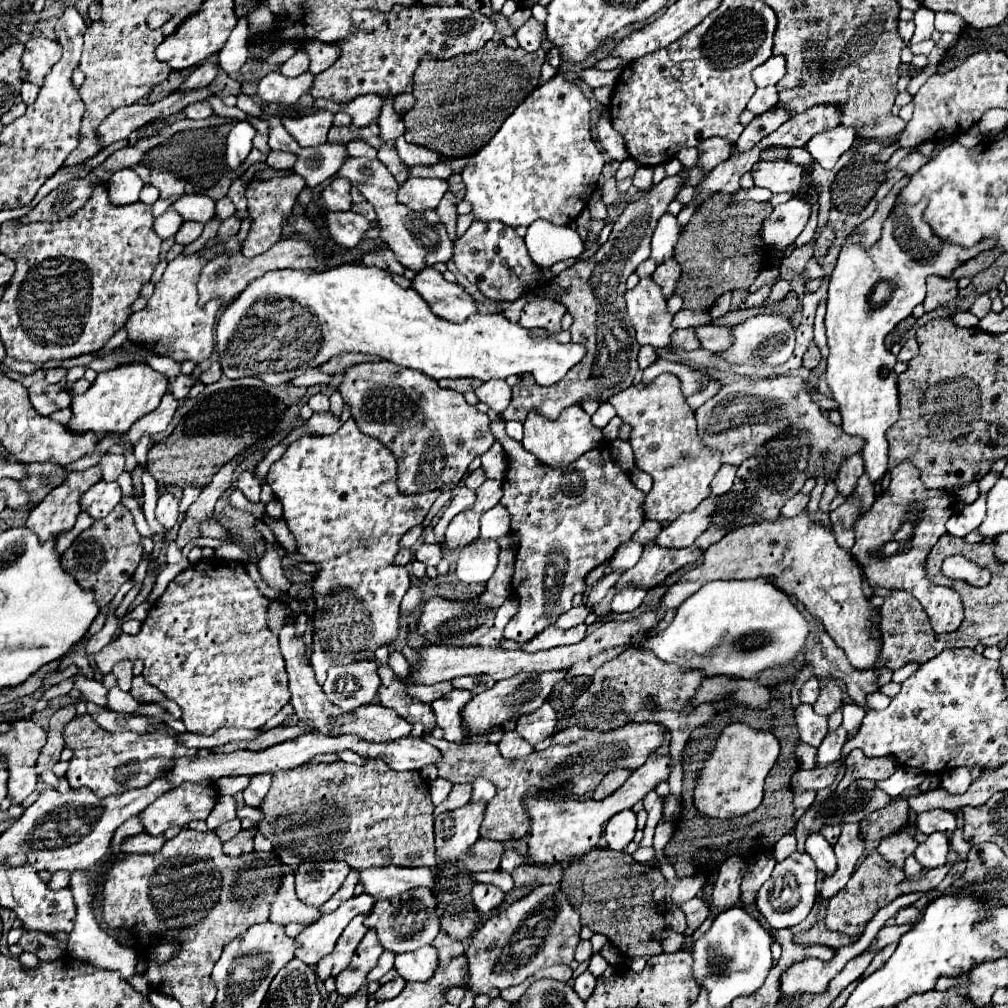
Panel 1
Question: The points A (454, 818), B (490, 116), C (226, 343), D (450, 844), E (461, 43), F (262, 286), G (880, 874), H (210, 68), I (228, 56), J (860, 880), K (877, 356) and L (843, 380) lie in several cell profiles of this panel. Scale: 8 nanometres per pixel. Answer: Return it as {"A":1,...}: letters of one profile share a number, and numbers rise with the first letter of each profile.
{"A":1,"B":2,"C":3,"D":1,"E":4,"F":3,"G":5,"H":6,"I":7,"J":5,"K":8,"L":8}

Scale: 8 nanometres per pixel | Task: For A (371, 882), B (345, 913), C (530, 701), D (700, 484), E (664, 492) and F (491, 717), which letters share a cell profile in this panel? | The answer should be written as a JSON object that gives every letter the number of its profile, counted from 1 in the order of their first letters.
{"A":1,"B":2,"C":3,"D":4,"E":4,"F":3}

